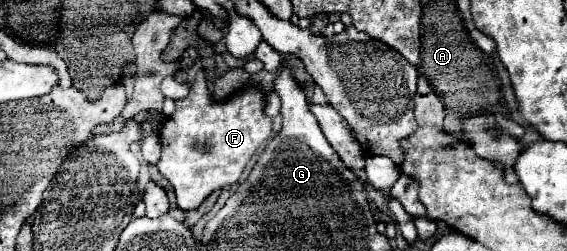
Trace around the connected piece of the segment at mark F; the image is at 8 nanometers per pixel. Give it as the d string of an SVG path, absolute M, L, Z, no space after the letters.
M198 71L190 93L176 101L176 111L160 127L162 155L156 167L174 187L182 211L196 209L212 191L240 179L246 163L272 133L272 119L264 107L266 93L254 83L244 85L226 99L212 99L206 71Z

